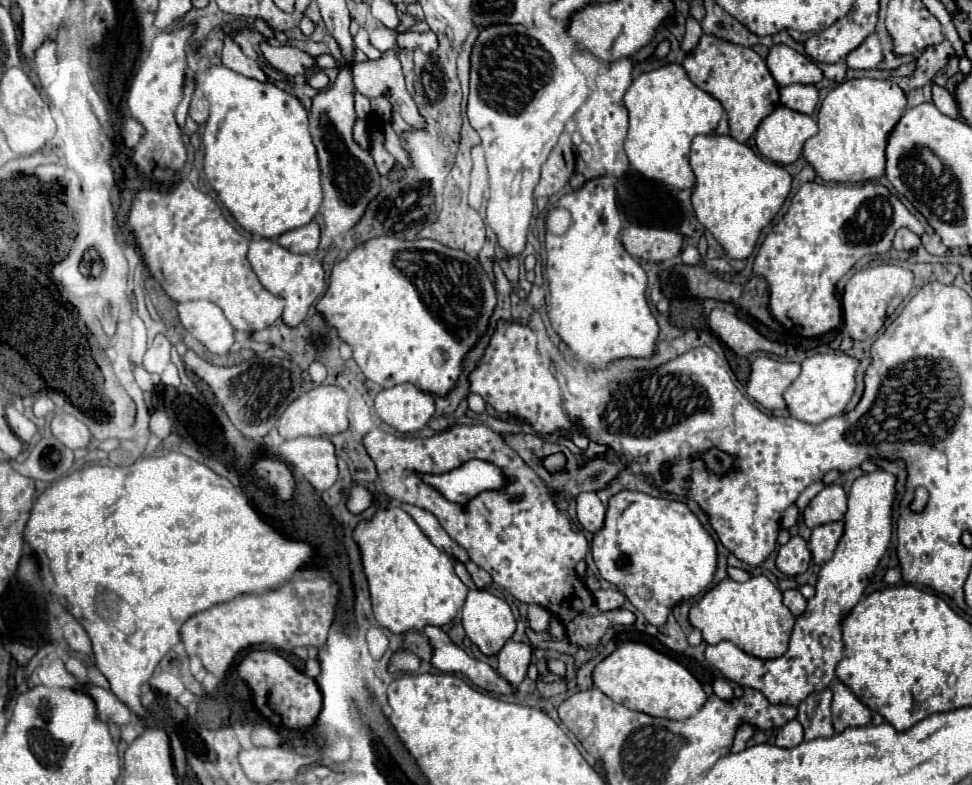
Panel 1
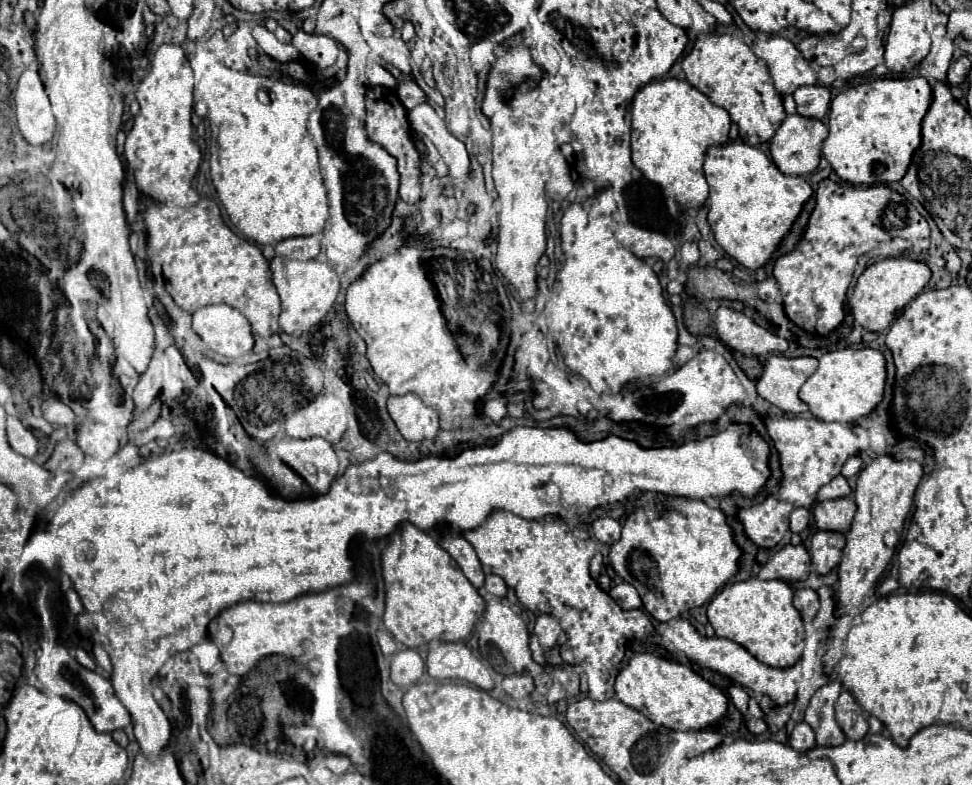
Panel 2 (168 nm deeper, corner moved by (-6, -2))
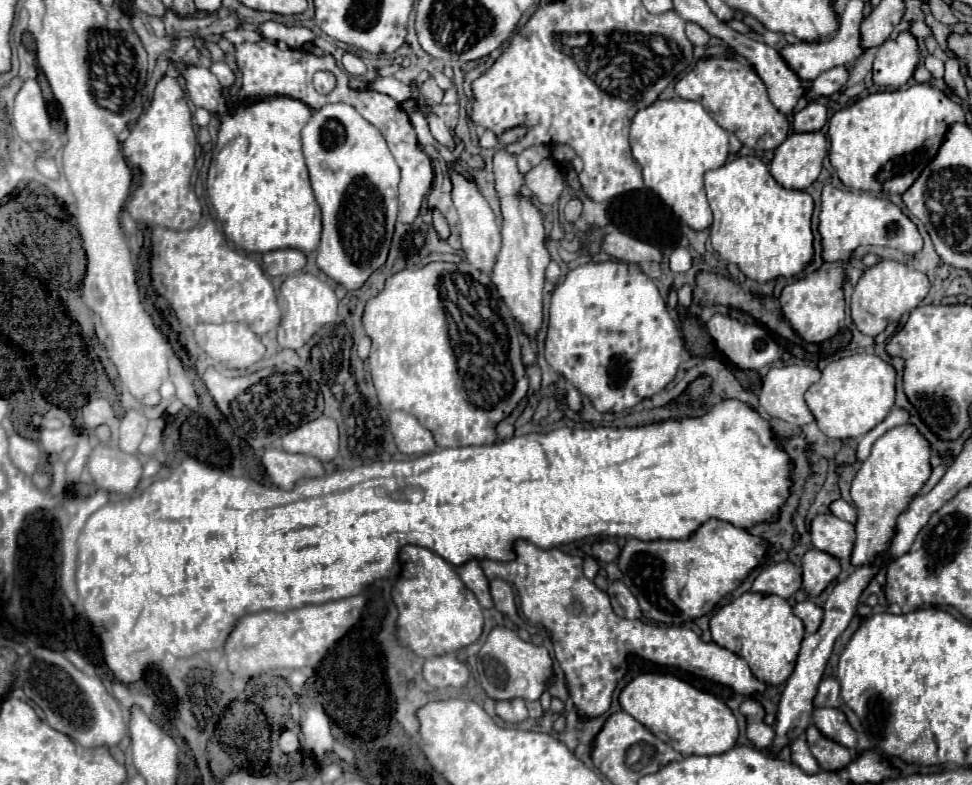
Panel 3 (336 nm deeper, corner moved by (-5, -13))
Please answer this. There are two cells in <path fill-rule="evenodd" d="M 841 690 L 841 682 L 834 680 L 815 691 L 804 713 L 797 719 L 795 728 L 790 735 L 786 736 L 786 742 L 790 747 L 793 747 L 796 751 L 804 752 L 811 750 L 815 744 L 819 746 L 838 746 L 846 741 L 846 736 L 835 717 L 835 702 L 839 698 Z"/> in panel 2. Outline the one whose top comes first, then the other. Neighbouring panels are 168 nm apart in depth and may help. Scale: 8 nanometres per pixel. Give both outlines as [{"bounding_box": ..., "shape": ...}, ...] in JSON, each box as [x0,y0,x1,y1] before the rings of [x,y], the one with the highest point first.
[{"bounding_box":[800,680,846,746],"shape":[[[838,680],[819,687],[800,717],[815,732],[816,744],[819,746],[838,746],[846,741],[835,717],[835,702],[841,690],[842,685]]]},{"bounding_box":[786,718,816,752],"shape":[[[799,718],[790,735],[786,736],[786,742],[790,747],[796,749],[796,751],[804,752],[811,750],[816,744],[815,732],[813,732],[805,720]]]}]

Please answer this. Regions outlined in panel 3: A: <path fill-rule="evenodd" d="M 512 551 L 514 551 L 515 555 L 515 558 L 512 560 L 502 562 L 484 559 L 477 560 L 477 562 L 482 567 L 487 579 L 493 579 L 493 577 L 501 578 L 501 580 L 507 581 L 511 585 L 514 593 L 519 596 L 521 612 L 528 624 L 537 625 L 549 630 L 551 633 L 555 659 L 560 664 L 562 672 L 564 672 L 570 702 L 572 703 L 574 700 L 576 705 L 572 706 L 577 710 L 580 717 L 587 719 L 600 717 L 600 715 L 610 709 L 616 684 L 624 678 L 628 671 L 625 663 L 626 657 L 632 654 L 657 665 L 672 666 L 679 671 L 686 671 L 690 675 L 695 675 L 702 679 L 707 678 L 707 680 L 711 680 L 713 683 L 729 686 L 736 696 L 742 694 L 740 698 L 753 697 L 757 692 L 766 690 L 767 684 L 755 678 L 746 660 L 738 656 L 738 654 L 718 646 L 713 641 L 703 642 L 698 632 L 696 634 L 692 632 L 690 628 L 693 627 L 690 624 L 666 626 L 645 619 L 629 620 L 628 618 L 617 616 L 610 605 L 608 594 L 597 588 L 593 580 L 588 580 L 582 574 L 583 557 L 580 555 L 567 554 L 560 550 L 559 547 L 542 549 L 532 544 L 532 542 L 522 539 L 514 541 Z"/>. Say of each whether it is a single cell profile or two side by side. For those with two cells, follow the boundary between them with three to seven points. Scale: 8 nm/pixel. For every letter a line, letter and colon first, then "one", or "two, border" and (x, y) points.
A: one

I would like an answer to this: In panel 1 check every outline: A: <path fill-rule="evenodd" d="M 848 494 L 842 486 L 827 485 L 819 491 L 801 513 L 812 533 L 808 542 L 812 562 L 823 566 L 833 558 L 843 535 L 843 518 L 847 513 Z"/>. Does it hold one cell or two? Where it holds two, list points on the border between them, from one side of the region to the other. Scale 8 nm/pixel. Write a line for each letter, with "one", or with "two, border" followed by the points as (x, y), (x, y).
A: two, border (841, 521), (833, 520), (818, 524), (812, 530)

